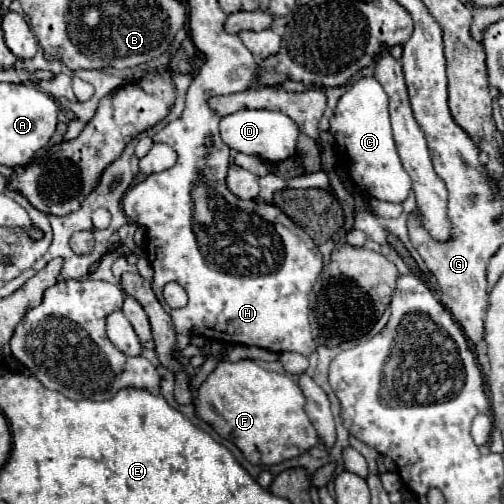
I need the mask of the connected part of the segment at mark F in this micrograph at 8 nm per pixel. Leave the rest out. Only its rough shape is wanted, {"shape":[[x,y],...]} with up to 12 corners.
{"shape":[[221,360],[195,414],[251,464],[317,444],[278,360]]}

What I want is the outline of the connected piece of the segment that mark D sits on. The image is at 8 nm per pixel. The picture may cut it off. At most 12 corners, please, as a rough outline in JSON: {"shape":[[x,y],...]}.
{"shape":[[279,110],[221,118],[229,148],[267,162],[293,156],[297,124]]}

